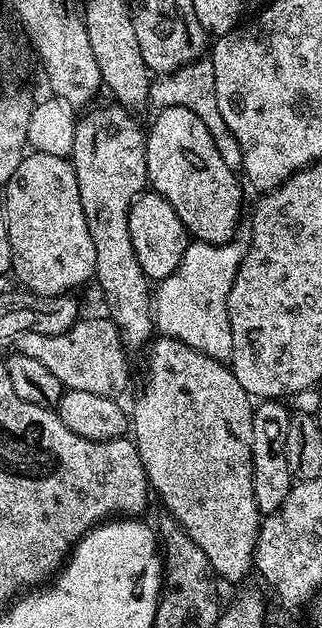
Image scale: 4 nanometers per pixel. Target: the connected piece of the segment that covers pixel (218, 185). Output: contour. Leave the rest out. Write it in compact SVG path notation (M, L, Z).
M165 106L158 111L159 114L151 122L150 128L146 131L147 136L147 181L149 183L150 189L161 195L169 205L173 208L173 212L177 212L177 216L181 220L181 224L187 229L188 235L192 239L208 242L214 246L220 246L222 242L230 242L236 237L235 229L239 226L239 213L243 210L243 190L239 187L240 175L234 174L231 171L231 166L229 163L223 159L224 151L221 149L220 143L216 142L213 136L209 136L209 128L205 128L205 124L201 124L201 120L193 112L189 112L189 108L181 108L180 106Z

